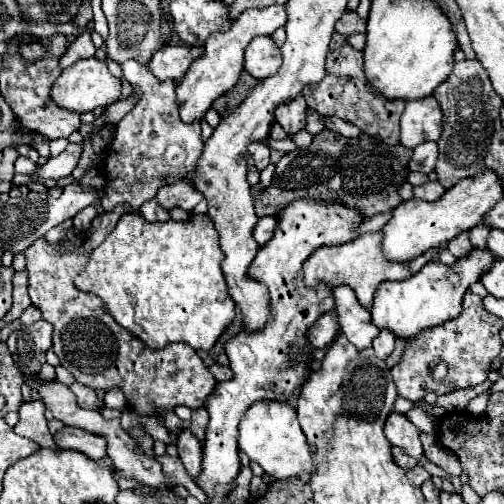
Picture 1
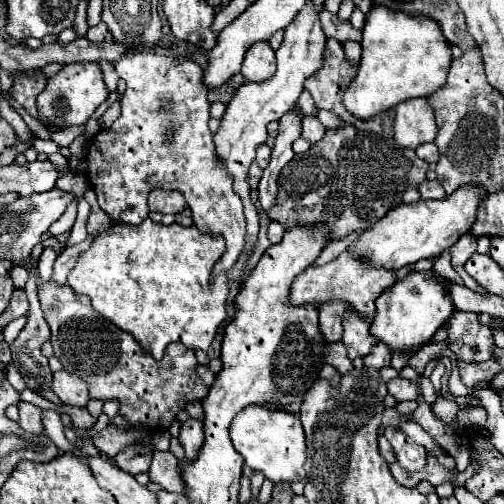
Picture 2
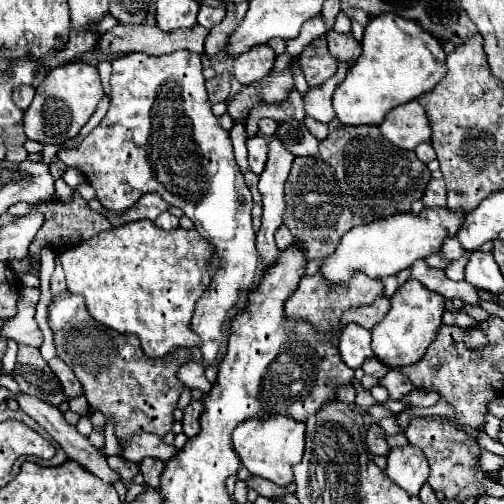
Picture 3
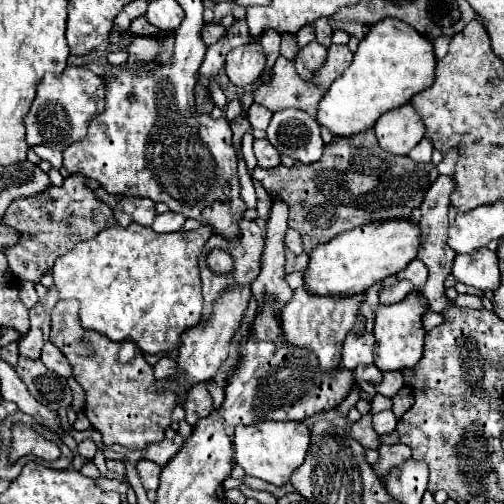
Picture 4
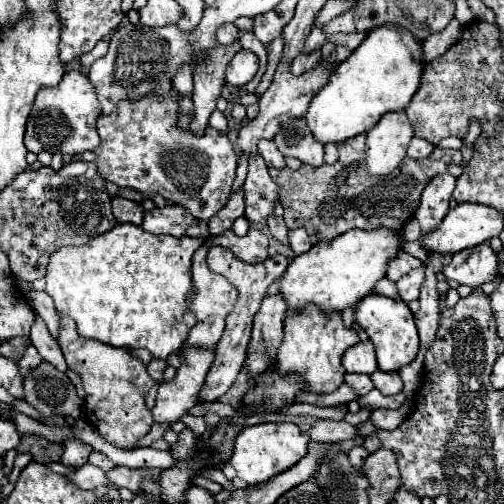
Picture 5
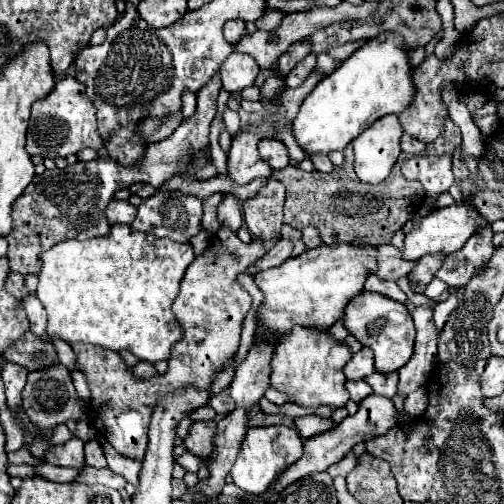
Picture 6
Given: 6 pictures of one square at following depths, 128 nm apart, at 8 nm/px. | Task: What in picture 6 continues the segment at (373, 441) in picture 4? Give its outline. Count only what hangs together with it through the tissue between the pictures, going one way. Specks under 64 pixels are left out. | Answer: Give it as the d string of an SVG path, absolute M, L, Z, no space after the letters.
M308 414L308 416L294 418L294 428L300 432L302 438L310 438L310 436L316 436L316 434L322 434L322 432L334 428L334 422L330 418Z

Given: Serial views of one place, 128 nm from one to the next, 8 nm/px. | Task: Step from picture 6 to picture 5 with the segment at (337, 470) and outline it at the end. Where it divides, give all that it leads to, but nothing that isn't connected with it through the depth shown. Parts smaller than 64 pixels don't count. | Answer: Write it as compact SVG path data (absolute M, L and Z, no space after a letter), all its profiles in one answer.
M356 446L354 450L350 450L348 458L350 458L350 464L352 464L352 468L354 468L356 472L360 472L360 470L362 470L362 464L364 464L366 456L368 456L368 452L366 452L366 448L364 448L364 446Z

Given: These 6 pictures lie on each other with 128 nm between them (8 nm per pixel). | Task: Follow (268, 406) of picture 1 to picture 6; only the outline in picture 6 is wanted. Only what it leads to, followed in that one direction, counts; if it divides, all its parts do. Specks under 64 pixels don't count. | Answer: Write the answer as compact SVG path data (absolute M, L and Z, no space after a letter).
M266 426L266 428L250 428L248 436L240 448L240 454L230 470L234 484L246 494L262 494L266 492L278 474L282 474L288 466L292 466L302 454L302 438L294 428L288 426Z

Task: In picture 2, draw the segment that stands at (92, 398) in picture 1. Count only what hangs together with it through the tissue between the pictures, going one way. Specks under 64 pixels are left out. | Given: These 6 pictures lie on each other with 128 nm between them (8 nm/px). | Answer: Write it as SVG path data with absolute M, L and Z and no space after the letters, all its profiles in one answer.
M66 370L54 372L52 390L58 394L58 398L60 398L64 404L70 404L70 406L80 406L80 408L84 408L86 402L90 400L88 388L86 388L84 380L80 380L80 376L70 374L70 372L66 372Z

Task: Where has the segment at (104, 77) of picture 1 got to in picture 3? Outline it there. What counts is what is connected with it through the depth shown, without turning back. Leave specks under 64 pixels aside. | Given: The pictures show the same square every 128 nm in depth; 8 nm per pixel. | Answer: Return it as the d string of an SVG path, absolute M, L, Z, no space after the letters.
M70 62L52 68L46 74L44 82L36 88L36 96L24 112L24 134L28 136L28 140L40 144L62 144L66 138L74 138L80 132L80 128L96 112L96 106L102 98L104 88L94 66L88 66L84 62Z

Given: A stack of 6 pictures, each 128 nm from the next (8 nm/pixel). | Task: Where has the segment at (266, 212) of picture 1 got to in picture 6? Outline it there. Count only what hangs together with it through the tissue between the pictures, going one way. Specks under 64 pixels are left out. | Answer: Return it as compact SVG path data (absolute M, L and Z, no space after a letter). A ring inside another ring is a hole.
M448 118L444 124L444 132L430 144L426 144L426 150L422 154L446 154L454 152L460 146L460 128ZM348 146L344 150L344 166L342 168L334 168L330 174L320 174L320 172L304 172L302 168L296 168L296 166L288 166L284 170L274 170L272 176L276 180L280 180L286 188L286 204L284 204L284 224L296 228L296 230L302 230L306 226L314 226L320 230L320 236L322 240L330 246L330 244L384 244L384 242L390 242L392 234L396 230L400 230L418 210L420 206L424 204L424 188L420 182L412 182L412 180L404 180L404 176L400 174L400 162L404 158L400 158L388 180L384 184L378 184L378 186L370 186L370 184L362 184L358 180L358 176L354 174L354 158L352 158L352 148Z

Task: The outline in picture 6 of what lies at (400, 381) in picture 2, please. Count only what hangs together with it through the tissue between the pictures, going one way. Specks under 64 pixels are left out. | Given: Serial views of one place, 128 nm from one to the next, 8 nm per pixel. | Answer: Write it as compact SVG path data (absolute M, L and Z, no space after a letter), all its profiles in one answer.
M374 372L366 378L366 382L372 386L372 390L380 396L388 396L392 398L396 394L396 384L398 384L398 374L382 374L382 372Z

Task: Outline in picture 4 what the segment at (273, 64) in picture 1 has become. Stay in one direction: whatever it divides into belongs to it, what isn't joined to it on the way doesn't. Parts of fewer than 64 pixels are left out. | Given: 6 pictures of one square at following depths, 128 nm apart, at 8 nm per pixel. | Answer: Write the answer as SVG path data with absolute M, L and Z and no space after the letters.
M256 42L228 52L224 70L232 84L244 88L248 84L254 84L260 78L264 64L266 64L266 56L262 52L262 46Z

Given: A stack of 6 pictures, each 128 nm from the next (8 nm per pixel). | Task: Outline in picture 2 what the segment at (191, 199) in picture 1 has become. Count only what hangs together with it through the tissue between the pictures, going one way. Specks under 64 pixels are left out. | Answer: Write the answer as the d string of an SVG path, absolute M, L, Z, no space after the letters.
M152 190L148 196L148 208L150 212L160 212L160 214L178 214L184 208L184 198L180 192L172 190Z

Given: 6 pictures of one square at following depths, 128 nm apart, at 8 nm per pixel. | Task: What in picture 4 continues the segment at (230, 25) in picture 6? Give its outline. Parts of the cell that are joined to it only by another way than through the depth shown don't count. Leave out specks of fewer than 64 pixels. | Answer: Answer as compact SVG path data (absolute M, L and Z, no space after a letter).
M206 24L204 32L202 32L204 44L206 44L206 46L216 44L224 34L226 34L226 26L222 26L222 24Z

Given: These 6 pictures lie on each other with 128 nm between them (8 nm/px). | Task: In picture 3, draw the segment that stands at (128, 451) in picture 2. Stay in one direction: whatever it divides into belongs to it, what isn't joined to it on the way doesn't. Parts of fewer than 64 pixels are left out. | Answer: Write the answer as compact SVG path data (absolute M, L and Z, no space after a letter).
M110 456L110 458L108 458L108 466L110 466L114 472L120 474L120 480L122 480L124 484L132 484L134 476L140 472L140 470L138 470L138 464L132 464L132 462L128 462L128 460L124 460L124 458L118 458L118 456Z

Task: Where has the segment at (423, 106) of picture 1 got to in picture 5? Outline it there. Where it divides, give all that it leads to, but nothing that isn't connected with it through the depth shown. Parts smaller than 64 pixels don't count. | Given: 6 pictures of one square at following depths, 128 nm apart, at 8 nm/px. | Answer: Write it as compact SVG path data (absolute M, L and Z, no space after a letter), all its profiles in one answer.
M388 112L366 134L366 168L372 176L390 174L406 156L406 146L414 136L406 112Z

